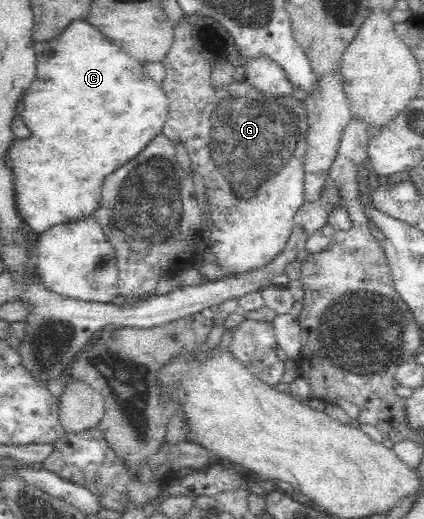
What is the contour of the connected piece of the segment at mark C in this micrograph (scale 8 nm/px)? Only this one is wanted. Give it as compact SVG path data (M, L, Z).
M85 19L73 20L60 34L57 34L52 40L42 43L36 43L35 54L37 57L37 78L34 86L30 88L30 92L26 94L24 100L24 110L22 110L22 120L26 127L31 131L30 142L34 150L42 150L42 154L46 154L46 162L42 164L42 168L38 168L38 172L17 172L18 180L16 183L16 191L18 192L17 205L19 213L24 222L35 233L43 233L47 230L59 226L76 225L78 222L85 221L87 218L95 216L95 212L101 207L102 190L106 176L110 177L115 170L124 166L127 162L133 161L154 138L161 134L162 128L166 123L169 114L169 102L160 83L154 82L144 70L144 64L138 60L131 58L124 51L116 48L108 38L98 34L98 30L94 26L90 26Z

